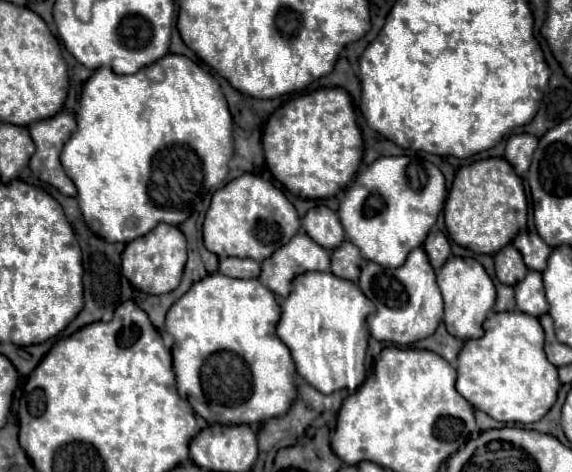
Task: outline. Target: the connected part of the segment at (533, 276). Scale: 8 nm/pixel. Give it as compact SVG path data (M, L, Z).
M529 271L527 277L519 281L519 285L515 285L515 301L517 311L533 317L541 317L543 313L549 311L539 271Z

